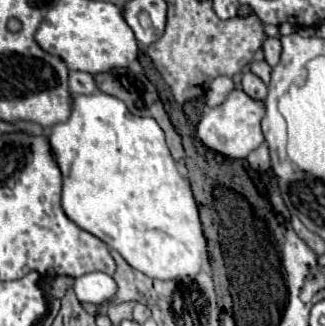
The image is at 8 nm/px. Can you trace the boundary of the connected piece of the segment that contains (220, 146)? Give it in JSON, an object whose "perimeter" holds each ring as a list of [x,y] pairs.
{"perimeter":[[[235,89],[223,105],[209,109],[203,113],[199,125],[197,125],[197,137],[213,151],[223,153],[233,159],[245,159],[253,149],[257,149],[263,143],[261,133],[261,119],[265,115],[265,103],[249,97],[245,91]]]}

